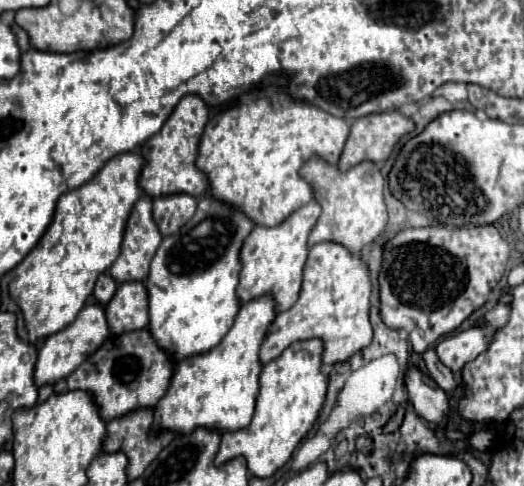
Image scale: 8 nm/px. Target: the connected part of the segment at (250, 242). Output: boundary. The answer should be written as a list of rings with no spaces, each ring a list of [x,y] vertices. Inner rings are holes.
[[[311,201],[299,207],[297,211],[293,211],[277,227],[257,225],[253,229],[253,233],[245,239],[245,245],[241,247],[243,269],[241,269],[241,285],[237,287],[237,293],[241,293],[241,303],[271,293],[277,301],[277,311],[281,313],[287,311],[297,301],[303,283],[303,267],[309,255],[307,237],[315,227],[319,215],[321,215],[321,205],[317,201]]]

